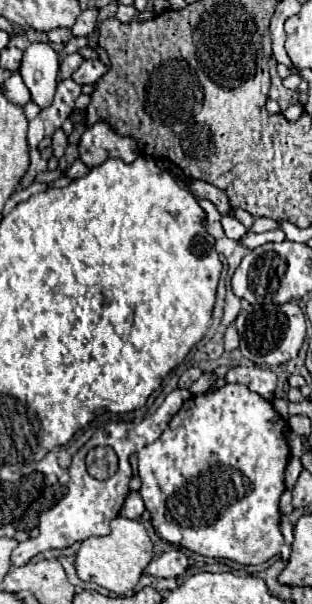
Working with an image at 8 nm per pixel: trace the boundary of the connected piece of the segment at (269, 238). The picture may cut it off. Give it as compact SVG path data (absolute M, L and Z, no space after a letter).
M276 229L261 234L247 231L246 235L237 243L253 250L267 242L276 242Z

